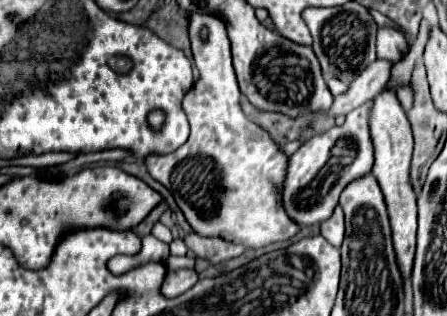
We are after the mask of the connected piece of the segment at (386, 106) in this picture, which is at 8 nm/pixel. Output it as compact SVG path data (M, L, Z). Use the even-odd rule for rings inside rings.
M383 91L375 97L375 105L371 111L371 137L375 147L375 165L371 173L377 177L379 187L385 195L385 205L389 213L391 233L393 233L393 247L397 251L397 265L401 267L401 275L405 275L405 283L407 283L415 259L415 231L417 231L417 203L409 181L413 135L411 135L407 115L401 109L393 91Z

